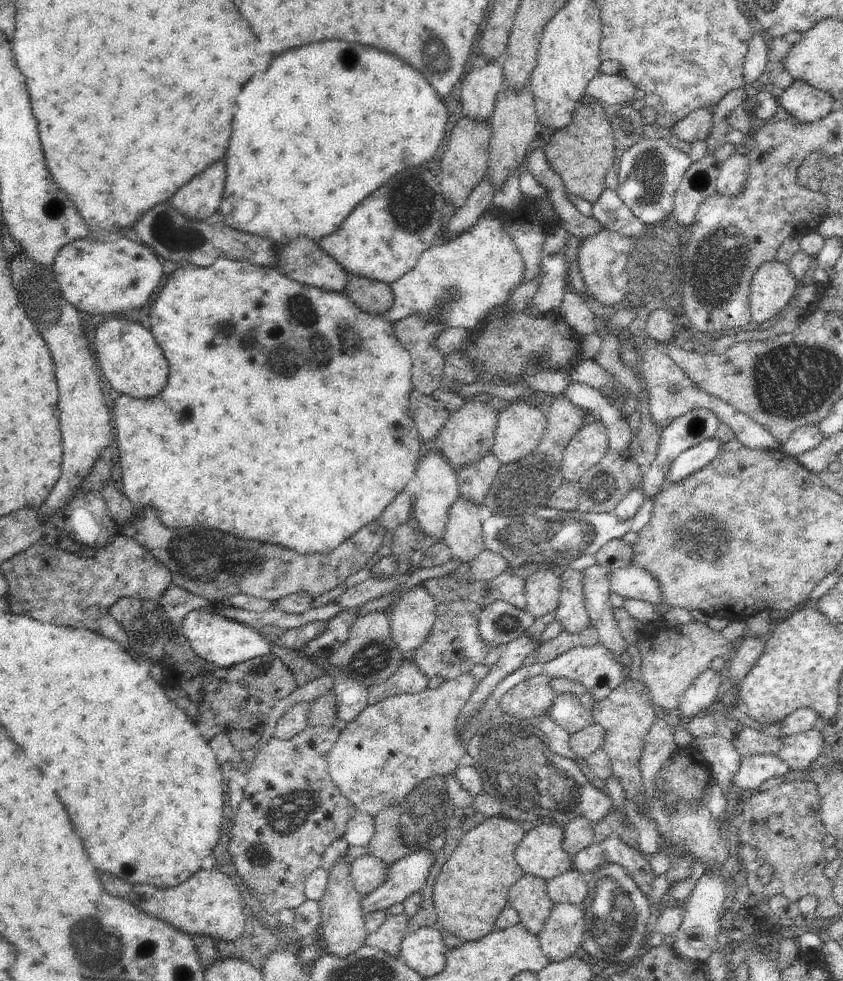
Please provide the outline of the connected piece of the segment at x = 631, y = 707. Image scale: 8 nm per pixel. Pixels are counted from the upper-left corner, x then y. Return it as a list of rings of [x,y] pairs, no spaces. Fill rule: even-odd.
[[[629,678],[627,681],[620,683],[620,686],[617,686],[604,700],[593,706],[591,713],[594,722],[605,728],[603,749],[611,760],[612,772],[623,786],[626,798],[634,799],[643,810],[643,813],[648,814],[648,808],[644,808],[639,758],[647,734],[657,717],[646,683]]]

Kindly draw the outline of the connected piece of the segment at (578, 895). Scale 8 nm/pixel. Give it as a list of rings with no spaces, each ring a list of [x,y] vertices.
[[[572,868],[562,876],[547,882],[547,895],[557,905],[562,903],[585,904],[589,891],[589,882],[584,875]]]

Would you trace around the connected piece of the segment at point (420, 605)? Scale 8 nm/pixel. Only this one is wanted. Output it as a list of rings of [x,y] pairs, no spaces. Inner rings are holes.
[[[416,586],[410,590],[397,601],[389,617],[395,647],[402,653],[402,660],[406,661],[414,660],[417,648],[424,644],[432,630],[438,600],[438,598],[432,598],[424,586]]]

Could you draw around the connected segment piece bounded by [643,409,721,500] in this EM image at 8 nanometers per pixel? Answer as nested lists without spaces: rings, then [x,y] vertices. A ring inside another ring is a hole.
[[[692,409],[673,419],[662,431],[656,458],[648,469],[646,469],[646,473],[644,473],[643,493],[645,496],[654,500],[665,484],[666,473],[672,462],[674,462],[674,459],[690,447],[696,446],[705,440],[713,439],[720,424],[721,420],[708,409]]]

